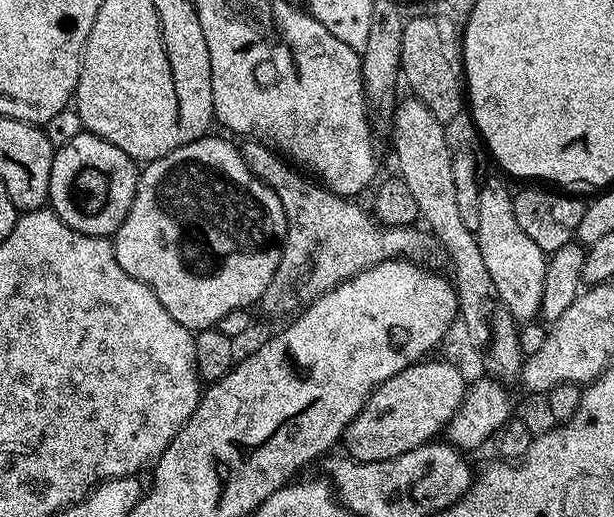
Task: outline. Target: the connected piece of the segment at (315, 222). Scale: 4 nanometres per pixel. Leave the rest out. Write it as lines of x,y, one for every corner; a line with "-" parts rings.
246,139
240,145
240,150
241,156
247,162
250,170
260,180
263,180
267,187
275,190
279,202
283,202
285,242
281,245
281,261
275,270
275,278
271,278
271,286
267,286
263,297
263,305
265,304
267,311
294,311
293,313
296,313
302,306
308,305
323,293
330,292
332,288
339,286
344,280
350,280
352,276
359,274
363,269
375,266
384,260
398,258
410,260
413,264
422,265
430,270
441,270
441,267
446,267
445,247
433,237
432,232
424,227
395,226
391,228
382,224
368,207
365,207
366,209
360,208
356,199
338,196
337,193
329,191
318,181
302,174
268,144

